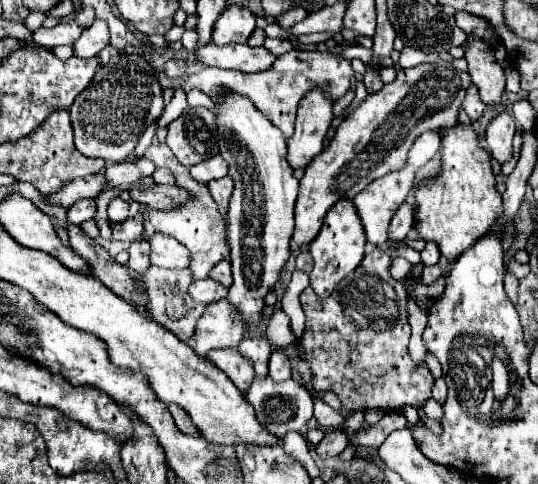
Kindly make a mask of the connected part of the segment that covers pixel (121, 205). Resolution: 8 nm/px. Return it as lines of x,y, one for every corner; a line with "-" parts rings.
115,198
115,200
109,204
107,212
109,212
109,220
111,220
111,222
123,222
123,220
127,220
127,216
129,216
129,204
123,202
123,200
119,200
119,198

